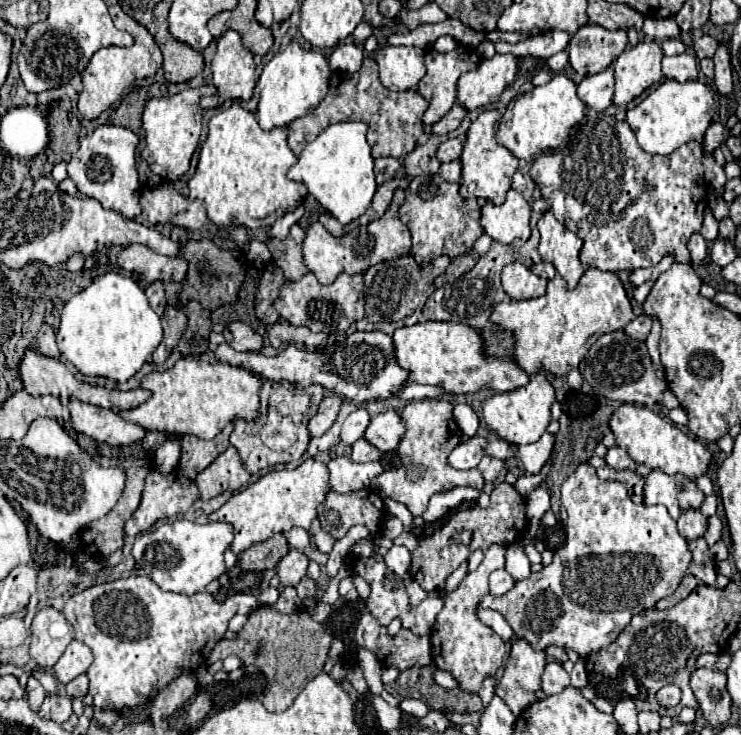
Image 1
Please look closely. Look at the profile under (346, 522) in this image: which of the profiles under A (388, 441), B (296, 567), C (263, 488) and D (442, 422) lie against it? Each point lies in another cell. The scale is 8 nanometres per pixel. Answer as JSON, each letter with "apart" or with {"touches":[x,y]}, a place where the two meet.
{"A":"apart","B":"apart","C":{"touches":[322,502]},"D":{"touches":[376,493]}}

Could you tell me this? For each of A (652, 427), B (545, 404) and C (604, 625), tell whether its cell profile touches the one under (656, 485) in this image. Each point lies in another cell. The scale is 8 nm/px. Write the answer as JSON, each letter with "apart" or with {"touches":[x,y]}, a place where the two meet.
{"A":{"touches":[674,474]},"B":"apart","C":{"touches":[664,507]}}

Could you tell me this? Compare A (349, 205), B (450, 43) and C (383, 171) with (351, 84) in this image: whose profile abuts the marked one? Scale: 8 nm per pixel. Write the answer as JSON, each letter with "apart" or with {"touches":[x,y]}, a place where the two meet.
{"A":{"touches":[344,121]},"B":"apart","C":{"touches":[388,156]}}

